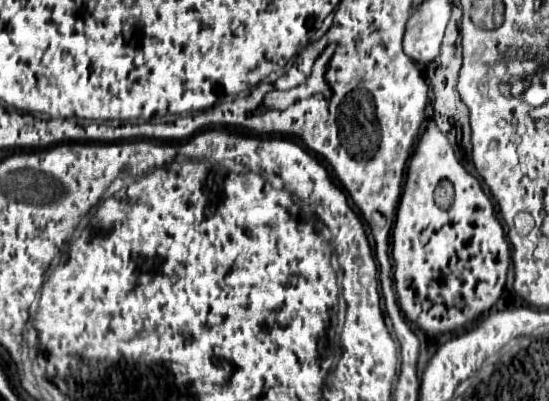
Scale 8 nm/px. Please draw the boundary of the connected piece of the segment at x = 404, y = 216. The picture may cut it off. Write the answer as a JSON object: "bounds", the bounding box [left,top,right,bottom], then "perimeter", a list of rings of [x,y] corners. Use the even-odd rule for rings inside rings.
{"bounds":[392,128,510,336],"perimeter":[[[428,128],[424,132],[414,156],[410,158],[392,232],[392,258],[398,306],[406,320],[416,324],[428,336],[454,332],[466,324],[472,324],[486,310],[490,310],[504,292],[510,266],[510,246],[504,236],[504,228],[500,226],[494,206],[484,194],[480,182],[456,160],[446,136],[438,128]],[[442,180],[448,180],[454,186],[454,204],[450,210],[440,210],[434,204],[434,188]]]}

